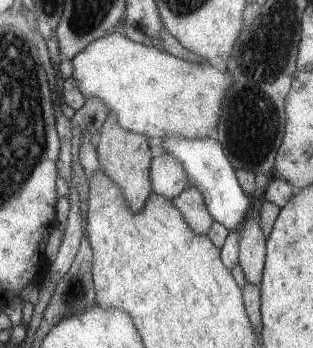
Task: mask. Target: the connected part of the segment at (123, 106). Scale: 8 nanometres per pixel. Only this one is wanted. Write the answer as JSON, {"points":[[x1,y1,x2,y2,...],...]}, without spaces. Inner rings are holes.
{"points":[[107,32,71,59,71,77,86,99,101,101,125,131,147,137,181,137,205,139,215,135,225,87,233,81,224,66,189,63,127,39,119,33]]}

